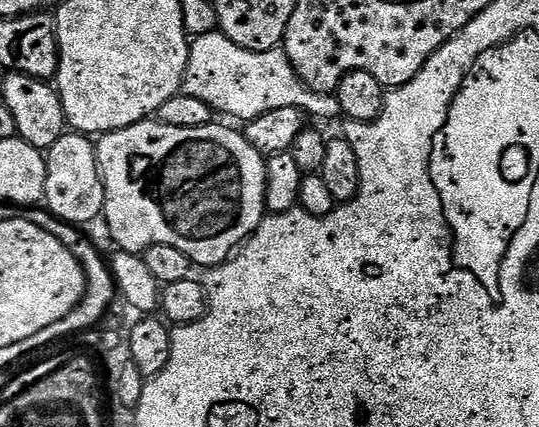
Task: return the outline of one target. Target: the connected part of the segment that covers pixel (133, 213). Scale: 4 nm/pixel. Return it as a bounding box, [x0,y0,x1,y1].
[97,118,266,269]

